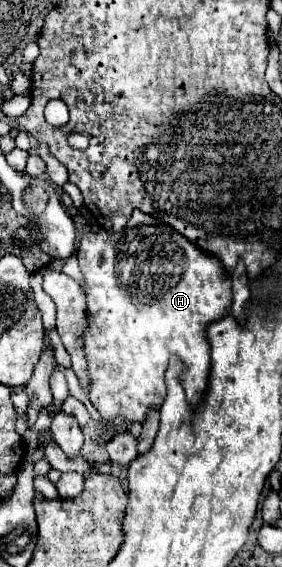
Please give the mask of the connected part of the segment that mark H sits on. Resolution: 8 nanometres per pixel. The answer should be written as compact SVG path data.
M133 210L121 232L103 230L85 234L79 242L77 258L85 278L87 312L91 318L85 334L85 354L93 380L89 400L103 420L113 422L115 416L123 416L127 422L143 422L151 406L161 406L165 398L163 374L171 354L177 354L185 362L187 370L181 376L183 386L187 400L197 404L203 398L209 376L209 342L205 330L209 322L223 318L231 308L231 278L227 276L223 262L141 210Z

